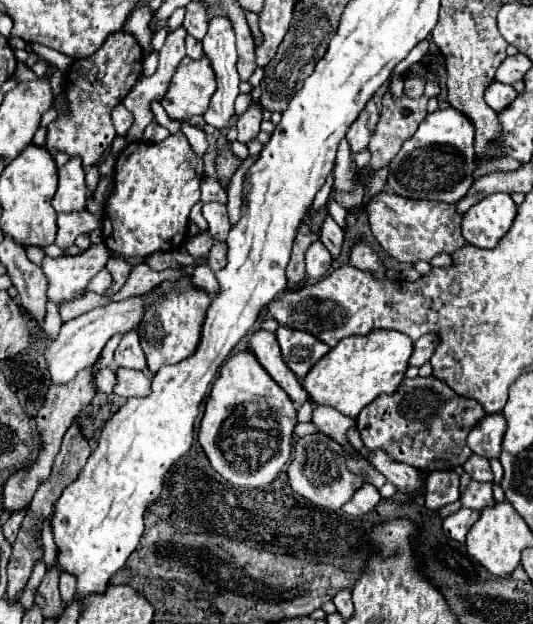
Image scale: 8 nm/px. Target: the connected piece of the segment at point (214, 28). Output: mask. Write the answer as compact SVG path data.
M214 17L210 21L210 29L202 41L204 45L204 55L210 59L210 65L214 67L214 77L216 77L216 91L214 91L214 97L210 99L210 107L204 115L204 121L206 124L216 127L216 129L226 129L232 115L234 115L234 99L238 97L238 85L240 85L240 79L238 79L238 71L236 71L236 43L234 43L234 31L232 31L232 25L226 17Z

